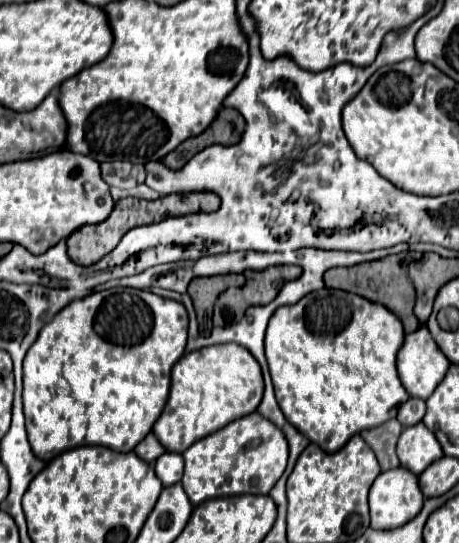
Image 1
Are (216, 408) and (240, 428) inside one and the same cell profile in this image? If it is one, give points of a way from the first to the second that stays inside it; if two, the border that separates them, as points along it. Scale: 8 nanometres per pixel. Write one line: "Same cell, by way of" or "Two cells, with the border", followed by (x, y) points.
Two cells, with the border (183, 454), (199, 439), (204, 439), (207, 435), (211, 435), (211, 433), (219, 431), (225, 425), (232, 423), (235, 419), (246, 417), (257, 410)

